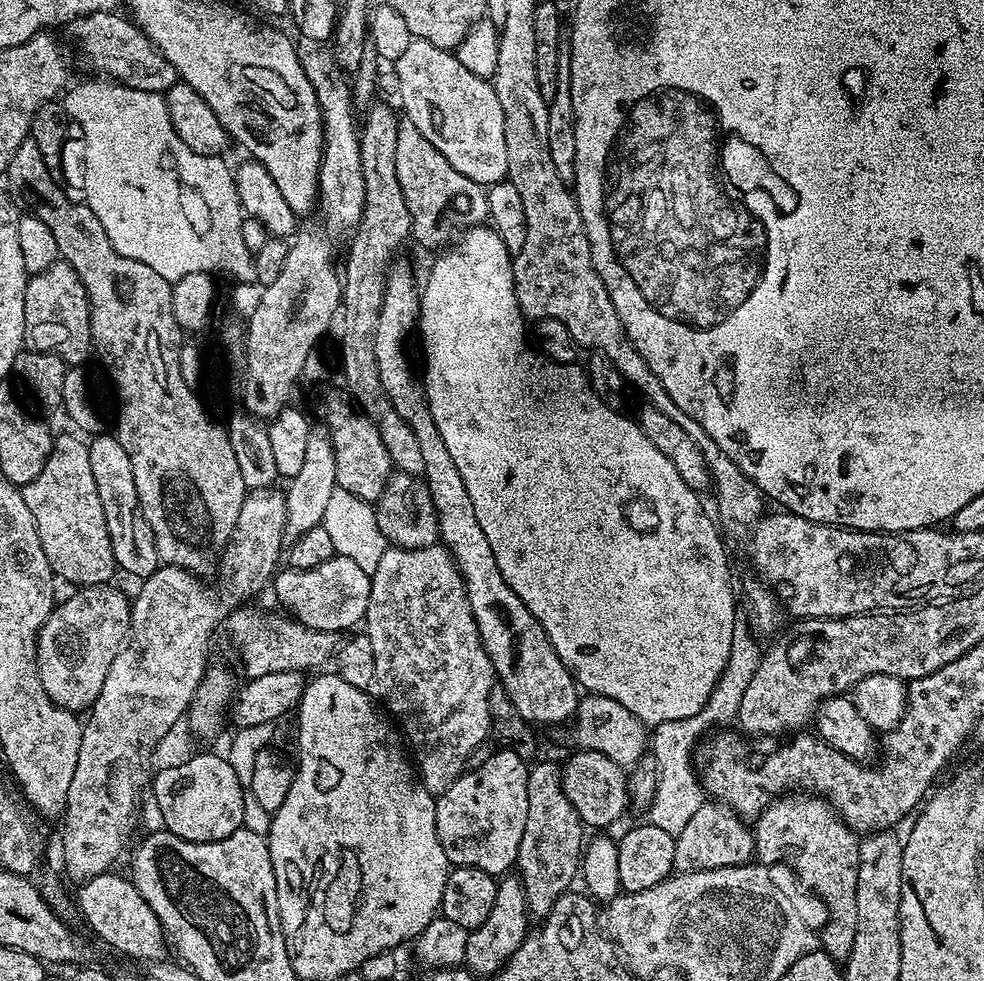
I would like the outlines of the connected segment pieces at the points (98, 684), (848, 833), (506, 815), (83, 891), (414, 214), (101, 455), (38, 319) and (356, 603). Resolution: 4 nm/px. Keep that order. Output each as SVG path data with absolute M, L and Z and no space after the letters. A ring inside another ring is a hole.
M111 583L77 587L69 600L61 599L53 607L36 637L36 663L46 694L60 708L77 714L91 709L98 694L102 694L110 662L114 662L132 631L129 597L112 587Z
M785 794L767 804L764 812L754 821L754 856L761 864L784 864L795 872L808 891L819 896L828 908L828 921L820 933L823 951L837 962L847 961L854 946L854 930L858 926L858 862L860 840L827 799L816 794Z
M496 750L477 768L469 767L453 784L440 793L436 801L436 825L438 842L446 850L446 858L461 868L486 870L491 876L501 877L515 865L518 858L518 846L522 842L522 830L526 830L526 810L530 810L528 801L528 770L525 757L511 750Z
M112 870L103 872L79 885L80 893L74 896L79 915L114 951L132 960L163 961L166 949L163 926L158 922L154 910L146 906L136 887L130 883L129 877L115 876L114 873Z
M401 119L398 126L398 150L395 154L398 166L398 182L406 197L406 206L412 219L411 239L424 248L443 249L451 245L469 228L483 225L488 220L488 194L485 185L458 174L430 142L414 122ZM453 239L453 240L452 240ZM452 240L452 241L451 241ZM444 244L444 245L443 245Z
M114 434L93 435L88 444L88 453L94 483L98 485L98 498L102 498L102 514L106 514L106 530L110 530L110 546L114 550L117 569L137 578L154 574L161 567L162 561L154 542L154 534L150 530L150 522L146 522L138 502L130 454L126 454L122 442Z
M62 259L28 277L24 343L36 352L60 355L68 366L83 365L80 363L93 351L88 295L78 274L74 274L74 266Z
M334 555L326 562L313 568L285 567L277 571L274 577L276 600L283 611L291 615L299 624L310 626L310 630L347 633L363 621L370 602L369 572L362 570L358 562L348 556Z

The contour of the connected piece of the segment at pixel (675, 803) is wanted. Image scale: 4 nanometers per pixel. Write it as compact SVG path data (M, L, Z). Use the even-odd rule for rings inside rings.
M737 622L734 626L734 638L730 642L728 665L724 667L714 686L708 705L690 718L662 722L651 733L650 756L656 769L656 789L652 800L646 805L646 820L647 823L666 830L666 834L679 836L682 830L686 830L686 822L690 822L694 813L706 803L704 786L694 767L694 749L701 743L705 734L711 733L717 726L727 725L724 723L735 717L742 702L742 694L746 694L746 686L750 686L750 678L754 678L754 670L758 670L762 655L761 645L756 645L755 638L757 639L747 623Z

